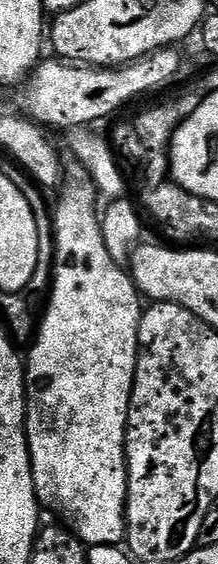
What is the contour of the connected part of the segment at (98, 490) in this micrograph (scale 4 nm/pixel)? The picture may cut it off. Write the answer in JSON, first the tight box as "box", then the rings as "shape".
{"box":[25,162,143,545],"shape":[[[70,162],[64,165],[63,176],[67,183],[60,189],[57,208],[55,204],[51,212],[55,245],[53,297],[45,321],[36,329],[25,364],[25,440],[29,443],[37,503],[50,504],[65,519],[64,527],[79,537],[82,544],[120,545],[125,540],[127,498],[125,431],[137,369],[137,331],[143,300],[132,275],[113,260],[104,244],[102,221],[96,212],[99,193],[89,179],[89,172],[82,164]]]}

